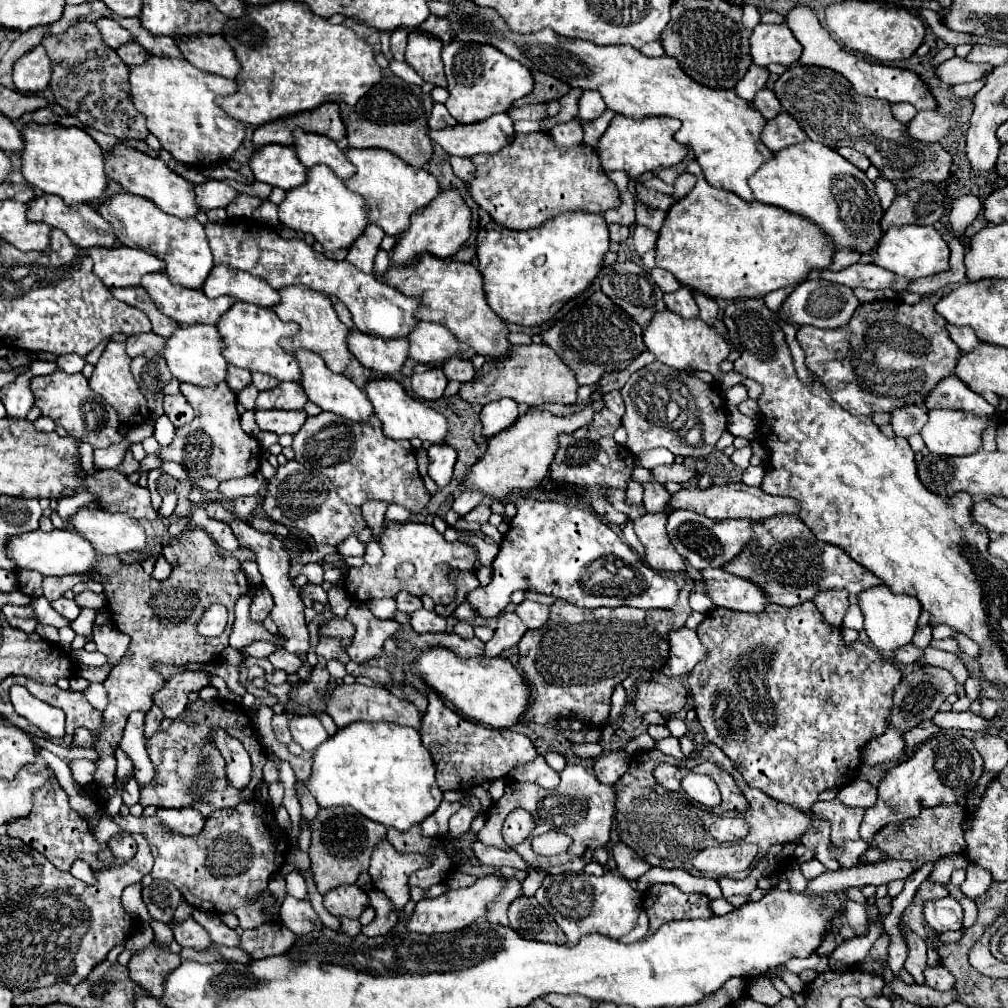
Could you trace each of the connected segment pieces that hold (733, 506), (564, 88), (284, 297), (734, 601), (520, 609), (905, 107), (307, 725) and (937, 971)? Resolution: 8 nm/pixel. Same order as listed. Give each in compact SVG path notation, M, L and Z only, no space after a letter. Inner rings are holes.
M725 483L725 485L711 485L709 489L681 489L671 497L673 509L689 509L695 513L701 513L711 519L751 519L751 521L763 521L771 519L781 513L789 515L799 515L801 505L799 501L791 497L772 496L764 493L760 487L752 487L739 483Z
M537 71L533 77L535 77L533 91L529 95L521 97L519 101L515 101L513 107L523 107L523 105L531 105L531 103L549 103L549 101L561 99L571 89L565 81L559 81L541 71Z
M301 285L291 287L291 289L281 289L279 293L281 293L281 303L277 307L273 307L275 313L283 321L295 321L297 325L301 325L297 337L281 341L283 349L287 353L295 353L297 349L307 349L307 351L319 353L333 373L343 373L349 367L349 363L353 361L353 353L347 347L347 337L349 337L351 329L339 319L337 311L333 309L331 301L327 299L327 295L319 293L319 291L311 291Z
M705 569L703 577L707 583L707 595L717 607L761 613L765 605L769 605L769 597L763 587L753 583L751 579L733 575L723 569Z
M525 599L521 605L515 605L513 611L523 619L523 623L529 627L529 629L539 629L545 625L545 621L549 619L549 607L547 605L541 605L541 603L535 603L535 601L529 601Z
M893 103L893 113L895 113L897 121L907 125L917 115L917 109L913 105L909 105L909 103Z
M303 715L297 719L289 721L289 729L293 739L307 751L311 753L317 745L321 745L323 741L327 741L327 731L323 727L323 723L319 721L317 715Z
M939 964L937 967L927 967L925 969L925 985L939 989L939 991L949 991L955 985L955 977L951 975L951 971L947 967Z

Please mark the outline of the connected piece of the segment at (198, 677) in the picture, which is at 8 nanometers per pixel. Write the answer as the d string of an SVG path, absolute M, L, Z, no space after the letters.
M203 671L173 675L157 693L153 693L153 703L163 709L165 717L176 720L187 707L187 693L199 691L205 685L209 685L209 681Z

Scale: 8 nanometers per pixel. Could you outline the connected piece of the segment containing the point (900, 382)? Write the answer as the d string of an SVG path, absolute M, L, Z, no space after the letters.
M933 293L925 295L917 305L861 303L845 327L831 331L803 325L797 331L797 341L807 355L805 365L851 415L891 413L907 405L925 403L941 379L955 375L961 357L959 347L945 329L947 321L935 311L939 299L941 295Z

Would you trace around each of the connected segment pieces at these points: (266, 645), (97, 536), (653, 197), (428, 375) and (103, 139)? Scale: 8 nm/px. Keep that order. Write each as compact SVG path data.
M256 641L240 651L255 658L266 658L276 651L276 646L268 641Z
M79 509L69 525L87 537L99 553L119 555L143 551L147 547L145 529L125 513L107 513L101 509Z
M637 183L637 199L639 199L643 205L651 207L651 209L669 209L671 203L675 203L675 199L673 199L671 195L645 189L641 183Z
M431 367L421 375L411 377L413 393L423 401L437 401L443 397L443 391L447 387L447 377L441 371L441 367Z
M88 128L85 130L97 143L99 143L100 147L105 152L110 152L113 147L119 142L119 140L113 136L101 133L99 131L96 131L94 129Z

